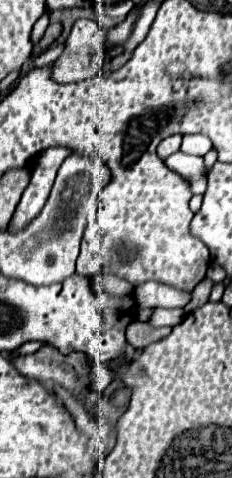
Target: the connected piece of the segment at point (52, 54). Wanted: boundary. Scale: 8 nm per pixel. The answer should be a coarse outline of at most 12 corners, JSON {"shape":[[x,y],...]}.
{"shape":[[65,45],[47,50],[34,60],[33,68],[41,68],[54,62],[61,55]]}

